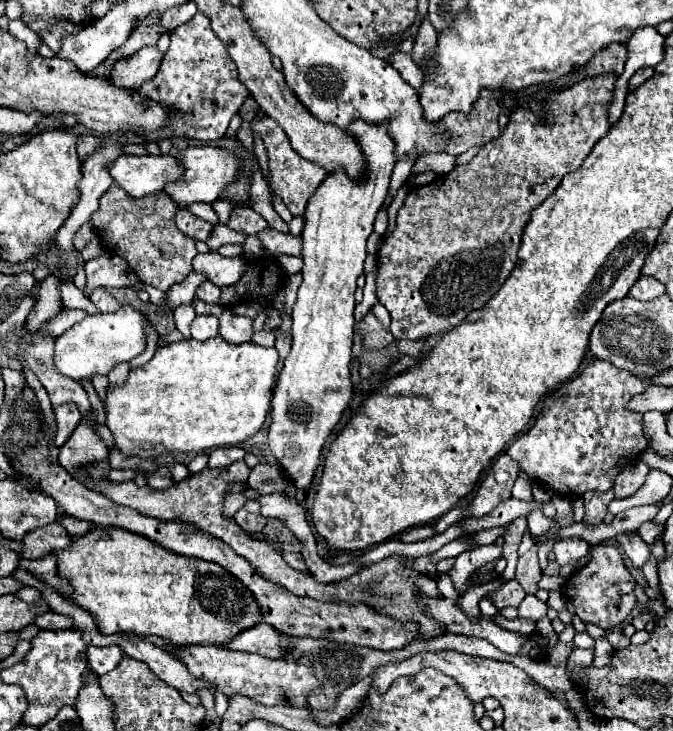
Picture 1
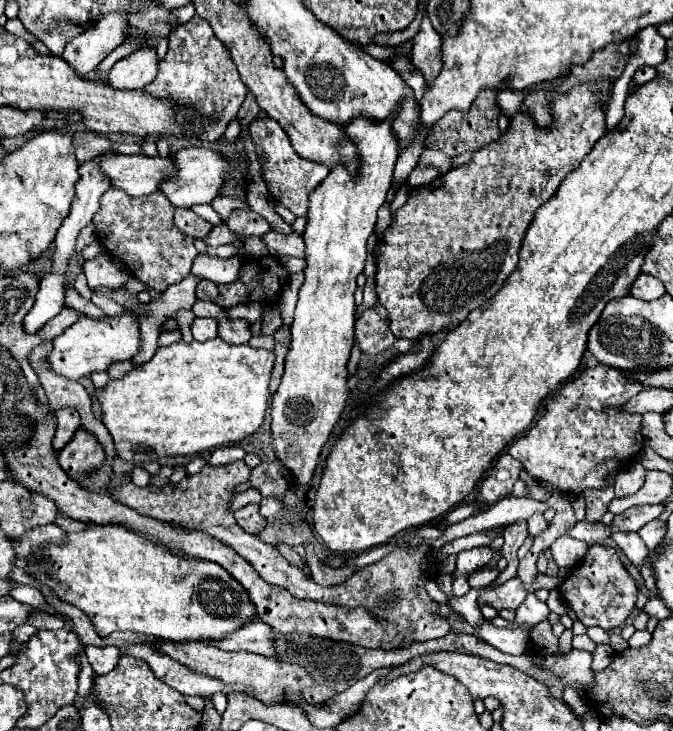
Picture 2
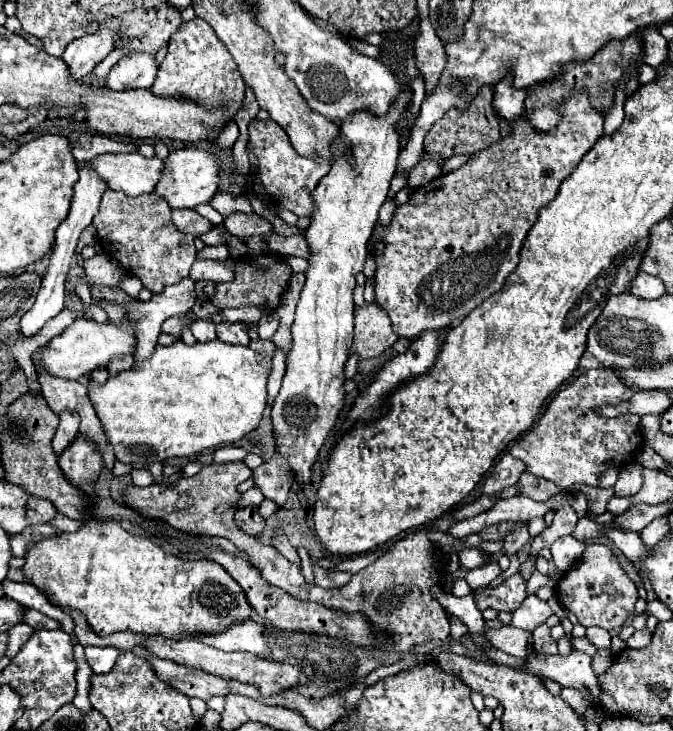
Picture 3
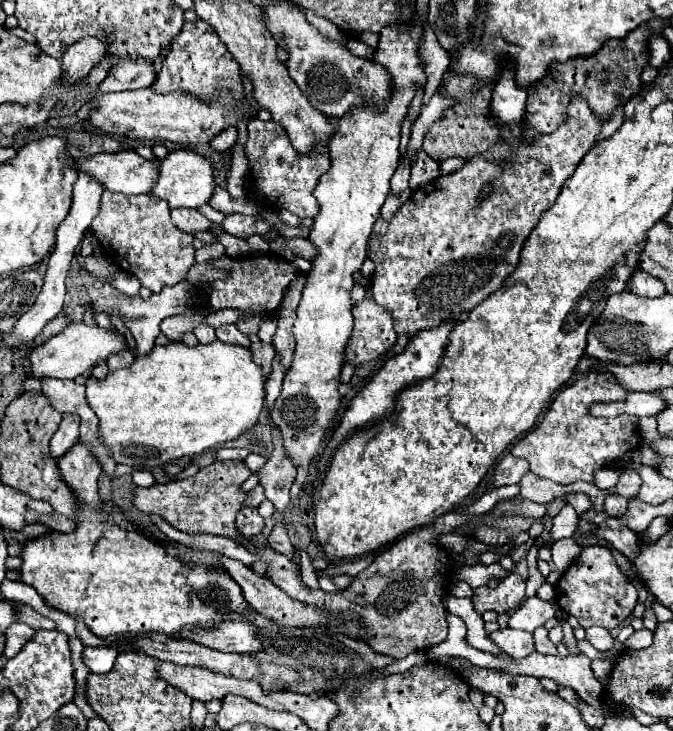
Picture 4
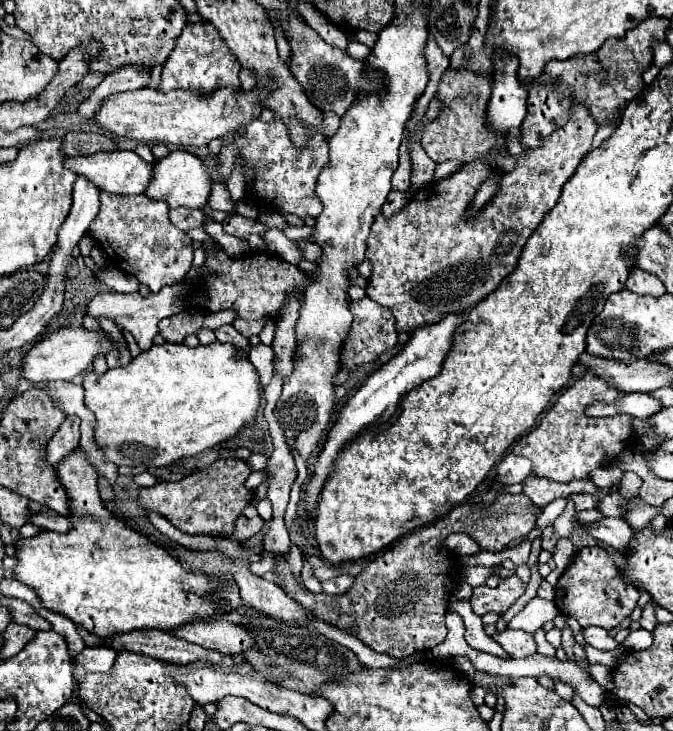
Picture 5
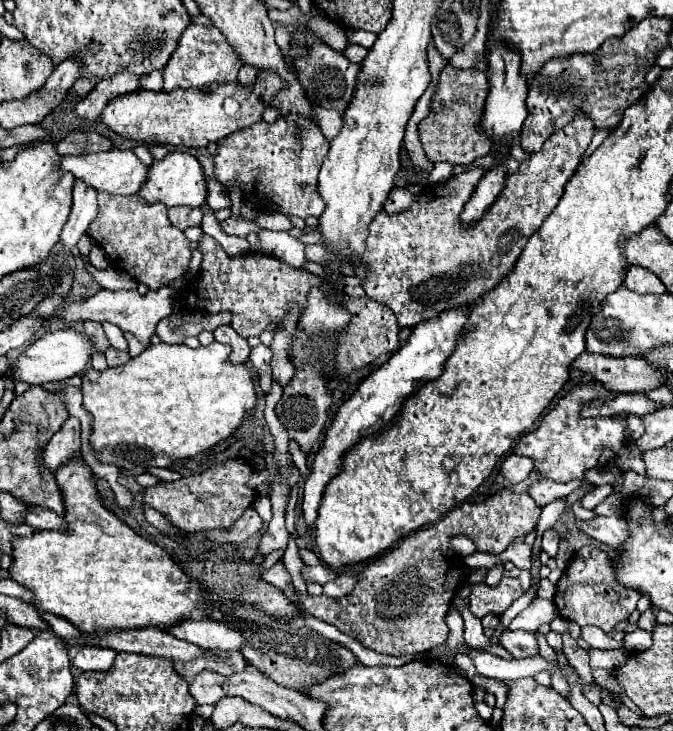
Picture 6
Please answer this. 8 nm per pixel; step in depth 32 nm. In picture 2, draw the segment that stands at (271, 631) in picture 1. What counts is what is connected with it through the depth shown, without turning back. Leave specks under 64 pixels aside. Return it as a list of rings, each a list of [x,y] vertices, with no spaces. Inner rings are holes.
[[[260,620],[244,626],[244,630],[236,630],[236,634],[232,634],[232,638],[224,638],[224,642],[208,644],[214,644],[222,650],[244,650],[268,658],[274,658],[276,654],[276,638],[272,634],[272,628]]]

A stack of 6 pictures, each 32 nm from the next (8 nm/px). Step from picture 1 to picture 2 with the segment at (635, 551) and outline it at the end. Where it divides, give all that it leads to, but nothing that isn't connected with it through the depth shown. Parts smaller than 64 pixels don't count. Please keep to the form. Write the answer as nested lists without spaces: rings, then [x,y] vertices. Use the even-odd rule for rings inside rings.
[[[616,532],[616,534],[612,534],[612,540],[634,566],[642,566],[650,554],[650,550],[646,548],[646,544],[642,542],[642,538],[636,532]]]

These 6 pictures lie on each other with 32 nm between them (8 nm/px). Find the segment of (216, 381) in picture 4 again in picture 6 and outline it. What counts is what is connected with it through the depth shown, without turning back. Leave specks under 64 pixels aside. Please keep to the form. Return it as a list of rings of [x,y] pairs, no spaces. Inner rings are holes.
[[[220,342],[196,350],[184,344],[156,344],[124,366],[108,368],[104,372],[96,372],[94,368],[86,370],[82,376],[84,408],[94,416],[90,442],[92,448],[100,452],[100,462],[128,470],[136,466],[168,468],[168,464],[176,460],[196,456],[230,438],[254,412],[258,400],[256,378],[250,372],[250,366],[246,362],[232,364],[230,354],[232,348]]]

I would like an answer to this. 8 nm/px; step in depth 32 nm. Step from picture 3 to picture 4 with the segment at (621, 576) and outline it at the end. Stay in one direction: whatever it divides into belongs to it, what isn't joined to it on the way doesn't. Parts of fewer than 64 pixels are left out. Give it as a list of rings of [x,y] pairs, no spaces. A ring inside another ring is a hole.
[[[592,544],[582,550],[580,558],[558,580],[556,602],[562,610],[566,610],[568,614],[574,614],[580,626],[584,628],[602,626],[606,630],[612,630],[632,614],[638,602],[638,592],[630,582],[630,578],[618,568],[610,548]]]

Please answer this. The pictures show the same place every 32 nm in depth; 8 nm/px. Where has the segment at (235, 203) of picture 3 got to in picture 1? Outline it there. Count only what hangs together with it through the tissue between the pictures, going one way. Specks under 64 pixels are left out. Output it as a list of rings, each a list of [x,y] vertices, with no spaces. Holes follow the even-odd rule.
[[[216,200],[216,202],[212,202],[212,208],[214,208],[214,212],[218,214],[218,222],[220,222],[220,224],[228,224],[232,204],[230,204],[228,200]]]

